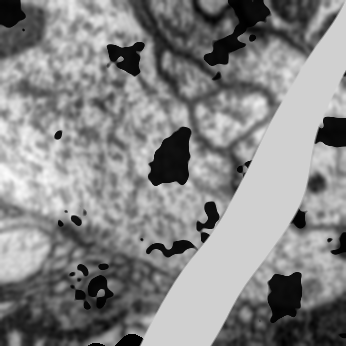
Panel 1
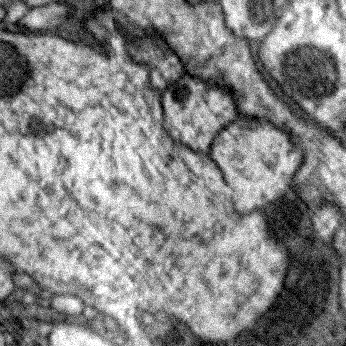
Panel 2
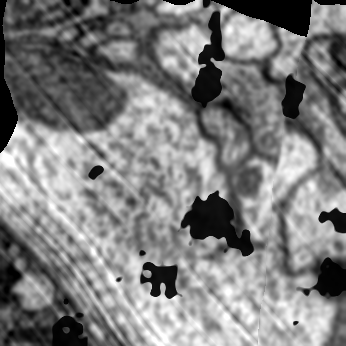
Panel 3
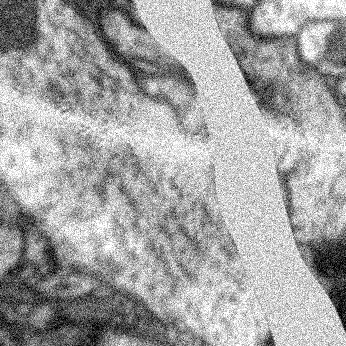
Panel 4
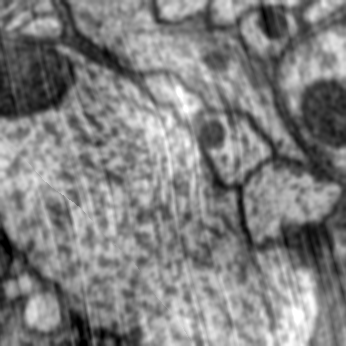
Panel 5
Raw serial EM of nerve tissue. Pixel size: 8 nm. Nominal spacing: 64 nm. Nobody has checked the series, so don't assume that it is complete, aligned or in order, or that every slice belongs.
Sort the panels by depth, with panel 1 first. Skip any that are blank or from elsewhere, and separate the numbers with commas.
1, 4, 2, 3, 5

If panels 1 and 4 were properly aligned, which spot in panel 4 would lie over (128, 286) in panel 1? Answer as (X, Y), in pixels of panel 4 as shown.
(105, 322)

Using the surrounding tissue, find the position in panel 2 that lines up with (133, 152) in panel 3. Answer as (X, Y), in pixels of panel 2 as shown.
(64, 111)

